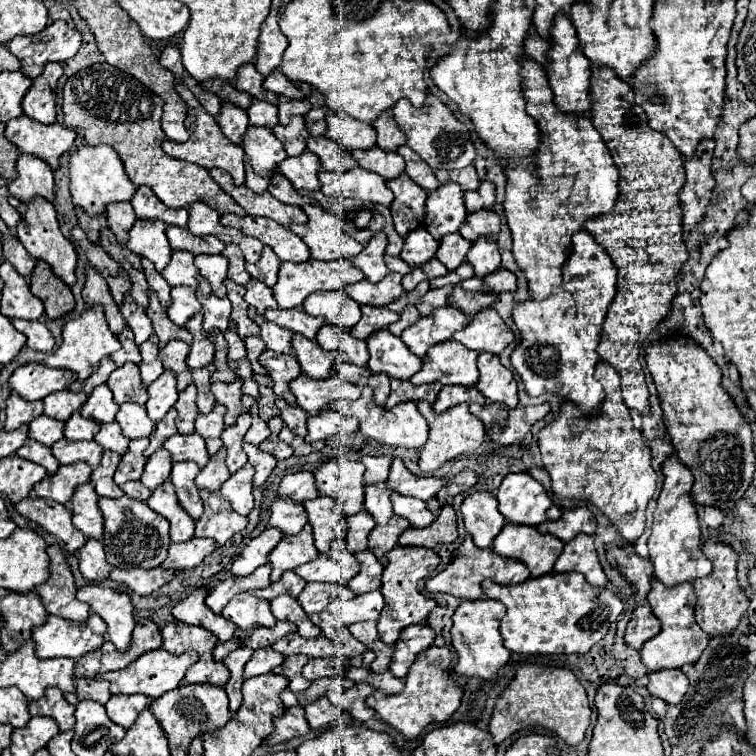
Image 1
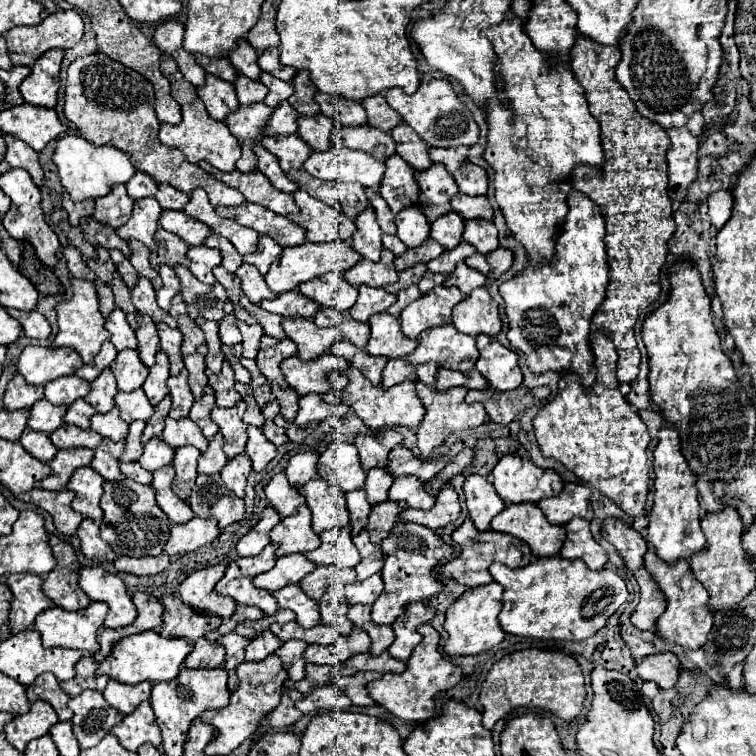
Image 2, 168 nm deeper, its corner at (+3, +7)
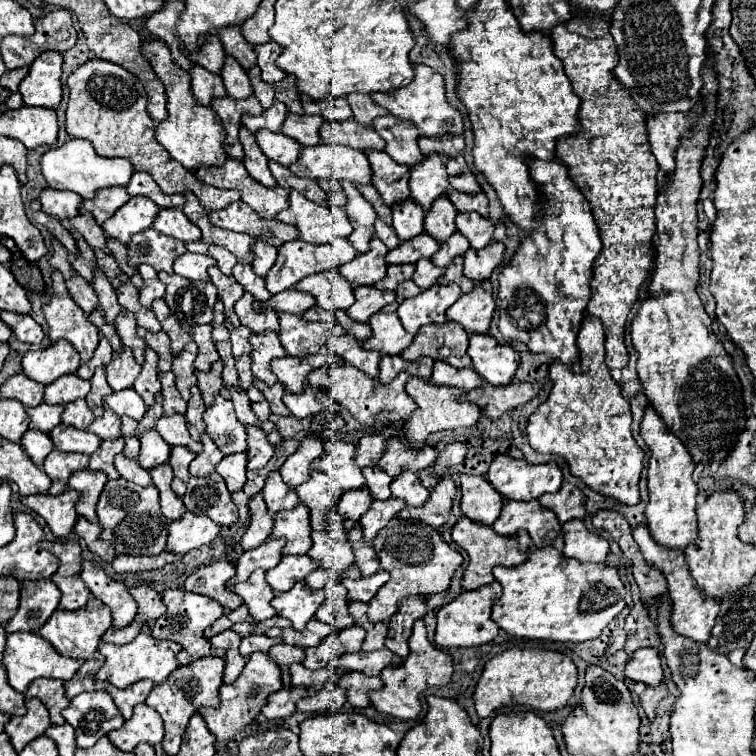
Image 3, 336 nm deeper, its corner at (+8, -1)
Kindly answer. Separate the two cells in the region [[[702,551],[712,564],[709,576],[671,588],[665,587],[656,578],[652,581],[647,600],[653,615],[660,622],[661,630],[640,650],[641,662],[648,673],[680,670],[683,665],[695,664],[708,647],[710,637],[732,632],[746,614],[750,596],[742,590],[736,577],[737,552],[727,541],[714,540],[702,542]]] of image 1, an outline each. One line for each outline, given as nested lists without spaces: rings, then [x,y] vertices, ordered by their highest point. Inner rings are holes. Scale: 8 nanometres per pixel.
[[[707,540],[707,542],[702,542],[702,551],[705,557],[711,561],[712,570],[709,576],[692,582],[695,596],[695,619],[705,634],[710,637],[721,636],[738,627],[738,623],[749,607],[750,596],[749,593],[742,590],[738,583],[736,577],[738,554],[727,541]]]
[[[656,578],[652,581],[652,589],[647,596],[651,611],[660,622],[661,630],[655,637],[647,640],[640,650],[641,662],[648,673],[659,670],[680,670],[683,665],[695,664],[708,647],[710,635],[696,623],[695,604],[692,582],[680,583],[675,587],[665,587]]]

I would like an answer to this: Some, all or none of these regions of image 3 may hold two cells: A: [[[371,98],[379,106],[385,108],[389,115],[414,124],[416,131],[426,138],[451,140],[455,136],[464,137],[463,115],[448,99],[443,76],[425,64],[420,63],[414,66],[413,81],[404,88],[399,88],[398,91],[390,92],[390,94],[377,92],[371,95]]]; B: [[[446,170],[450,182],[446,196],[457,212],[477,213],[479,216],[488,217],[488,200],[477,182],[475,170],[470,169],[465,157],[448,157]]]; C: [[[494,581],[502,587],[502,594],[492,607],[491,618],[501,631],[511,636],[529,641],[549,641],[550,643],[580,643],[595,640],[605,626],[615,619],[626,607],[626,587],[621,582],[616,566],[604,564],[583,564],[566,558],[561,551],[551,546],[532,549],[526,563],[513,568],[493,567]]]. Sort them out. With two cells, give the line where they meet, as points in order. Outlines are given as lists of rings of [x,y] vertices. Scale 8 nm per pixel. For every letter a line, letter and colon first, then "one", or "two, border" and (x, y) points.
A: one
B: two, border (450, 187), (452, 186), (465, 194), (476, 194), (482, 191)
C: one

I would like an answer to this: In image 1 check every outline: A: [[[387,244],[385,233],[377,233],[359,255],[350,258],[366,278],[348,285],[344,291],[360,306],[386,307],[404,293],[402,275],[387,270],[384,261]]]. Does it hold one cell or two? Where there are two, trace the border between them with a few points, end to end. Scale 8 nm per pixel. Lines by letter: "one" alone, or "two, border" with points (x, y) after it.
A: two, border (389, 271), (377, 282), (371, 282), (365, 278)

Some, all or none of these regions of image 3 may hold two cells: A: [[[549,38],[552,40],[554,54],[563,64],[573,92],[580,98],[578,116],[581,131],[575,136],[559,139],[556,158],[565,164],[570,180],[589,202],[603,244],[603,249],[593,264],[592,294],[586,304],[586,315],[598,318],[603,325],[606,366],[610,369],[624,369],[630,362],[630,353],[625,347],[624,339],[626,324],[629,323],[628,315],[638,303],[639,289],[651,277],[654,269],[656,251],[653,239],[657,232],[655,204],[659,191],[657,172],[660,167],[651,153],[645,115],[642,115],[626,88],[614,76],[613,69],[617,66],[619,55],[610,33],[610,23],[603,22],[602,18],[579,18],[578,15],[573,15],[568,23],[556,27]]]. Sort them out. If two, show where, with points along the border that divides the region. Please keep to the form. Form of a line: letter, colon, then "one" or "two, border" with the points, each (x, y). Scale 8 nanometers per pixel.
A: one

